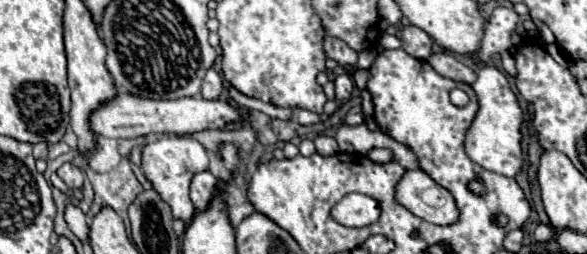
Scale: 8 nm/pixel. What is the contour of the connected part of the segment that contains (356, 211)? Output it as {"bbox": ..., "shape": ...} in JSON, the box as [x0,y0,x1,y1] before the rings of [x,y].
{"bbox":[332,194,380,228],"shape":[[[346,194],[334,208],[332,208],[332,218],[348,228],[362,228],[372,222],[376,222],[380,216],[378,202],[372,200],[366,194]]]}

